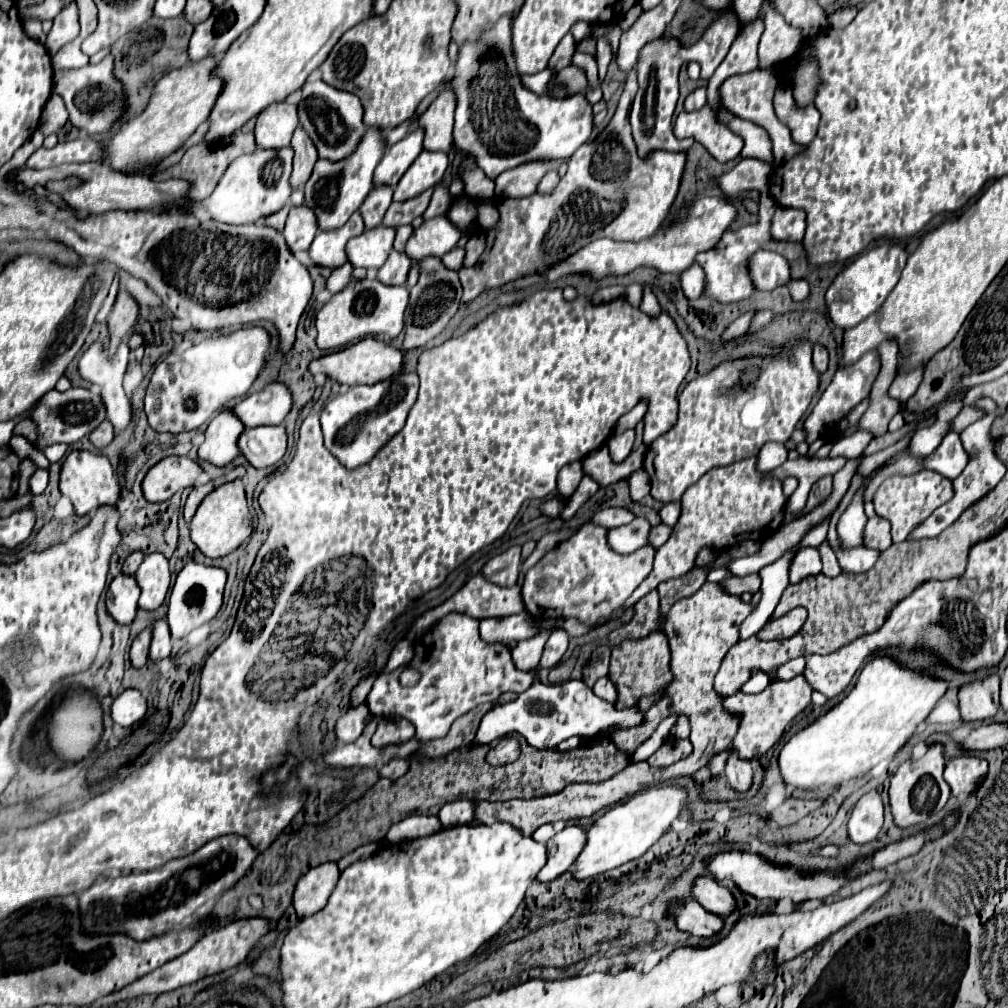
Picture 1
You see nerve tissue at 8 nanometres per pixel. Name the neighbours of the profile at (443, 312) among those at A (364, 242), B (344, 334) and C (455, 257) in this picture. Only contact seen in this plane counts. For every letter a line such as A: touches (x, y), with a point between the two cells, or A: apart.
A: apart
B: touches (405, 310)
C: touches (447, 267)

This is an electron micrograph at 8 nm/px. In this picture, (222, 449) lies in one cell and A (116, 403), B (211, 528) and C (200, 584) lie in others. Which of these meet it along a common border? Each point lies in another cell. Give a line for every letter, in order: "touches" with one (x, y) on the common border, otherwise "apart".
A: apart
B: apart
C: apart

